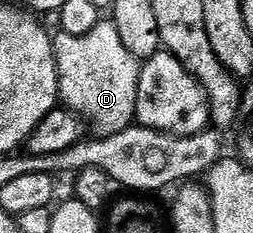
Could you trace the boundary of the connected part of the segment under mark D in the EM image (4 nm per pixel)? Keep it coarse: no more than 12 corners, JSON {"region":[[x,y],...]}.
{"region":[[113,21],[53,36],[58,98],[103,137],[136,113],[140,60]]}

